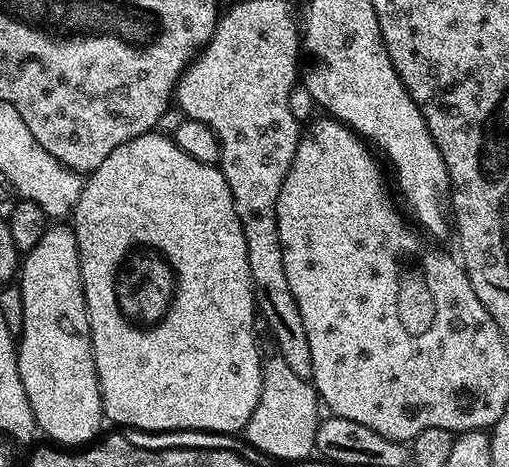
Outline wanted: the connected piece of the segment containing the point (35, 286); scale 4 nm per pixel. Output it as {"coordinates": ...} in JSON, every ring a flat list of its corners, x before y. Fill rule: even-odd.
{"coordinates":[[49,225,42,240,38,240,34,248,26,251,18,271,18,285,22,304,25,305,25,320,18,337,16,363,22,376,22,388,26,388,26,400,30,400,30,408,36,417,39,433,53,438,48,440,64,448,83,447,101,433,100,422,105,421,105,416,104,406,100,402,100,381,92,355,84,285,80,279,80,253,76,247,76,231,71,225]]}

